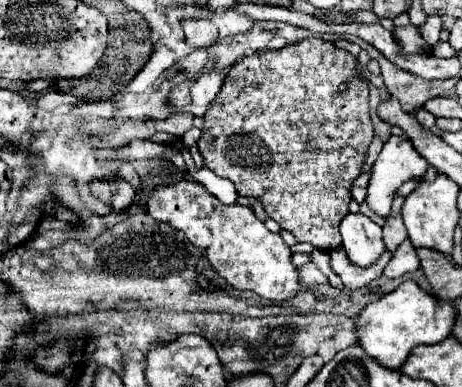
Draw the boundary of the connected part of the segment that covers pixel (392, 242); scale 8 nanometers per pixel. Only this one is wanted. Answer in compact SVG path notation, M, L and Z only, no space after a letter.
M395 196L393 200L393 208L391 208L391 214L389 218L385 220L385 226L383 226L383 242L385 242L385 248L389 252L395 252L397 246L407 238L407 230L405 230L405 224L403 224L403 218L401 218L401 204L403 204L403 196Z

